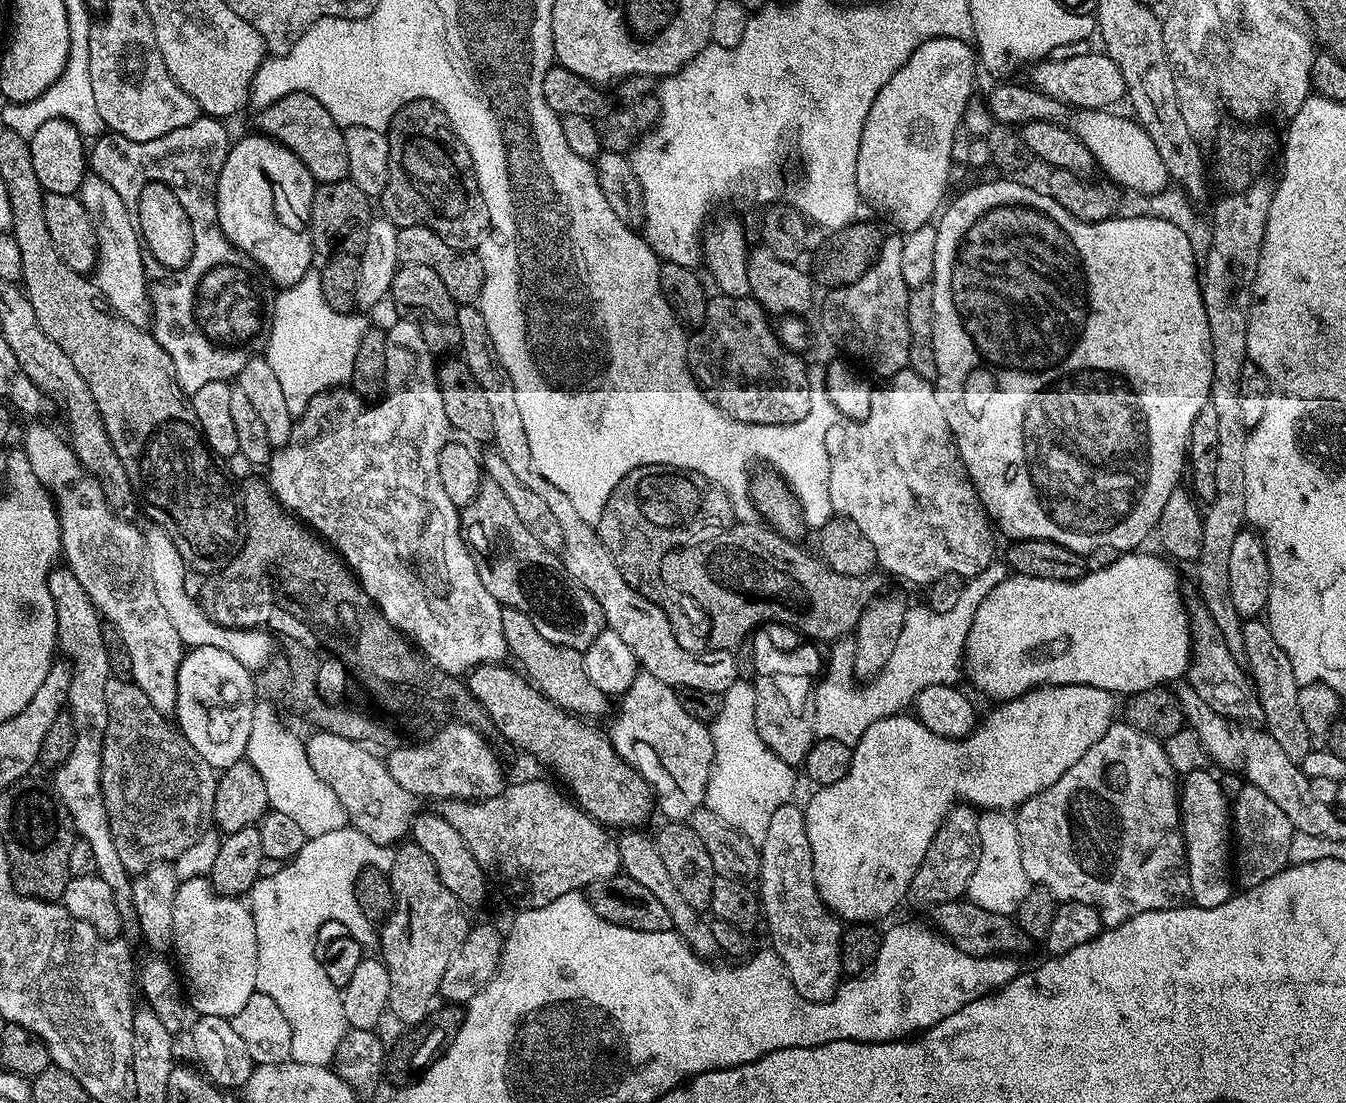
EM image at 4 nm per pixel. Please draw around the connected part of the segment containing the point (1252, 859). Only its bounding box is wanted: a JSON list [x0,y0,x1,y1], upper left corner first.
[1230,786,1293,889]

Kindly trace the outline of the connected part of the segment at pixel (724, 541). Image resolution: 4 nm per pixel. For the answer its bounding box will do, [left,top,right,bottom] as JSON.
[664,522,881,650]

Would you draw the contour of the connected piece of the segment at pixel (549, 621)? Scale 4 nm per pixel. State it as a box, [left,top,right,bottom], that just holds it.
[460,479,605,650]

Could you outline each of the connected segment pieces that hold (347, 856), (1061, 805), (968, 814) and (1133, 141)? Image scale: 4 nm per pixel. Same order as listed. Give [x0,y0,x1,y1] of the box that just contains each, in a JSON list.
[[250,826,394,1066],[1014,722,1192,928],[908,806,980,906],[1075,110,1169,196]]

